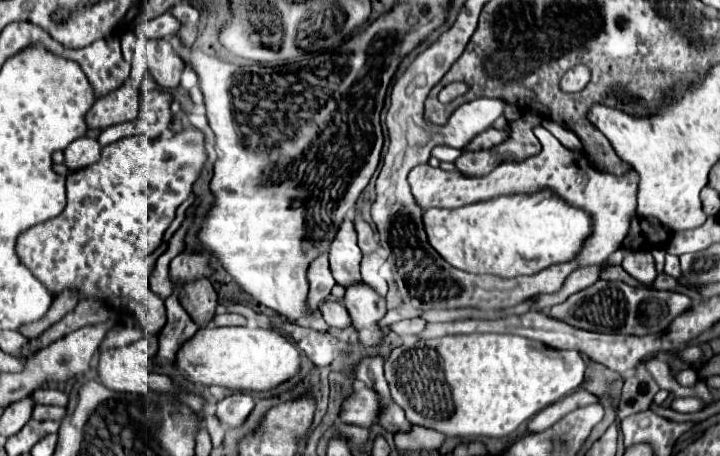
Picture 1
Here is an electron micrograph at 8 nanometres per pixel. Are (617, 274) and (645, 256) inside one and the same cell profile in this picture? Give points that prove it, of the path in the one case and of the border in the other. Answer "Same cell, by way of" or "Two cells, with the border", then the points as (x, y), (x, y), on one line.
Two cells, with the border (621, 265), (634, 279), (638, 280), (641, 284), (643, 284), (644, 287)

